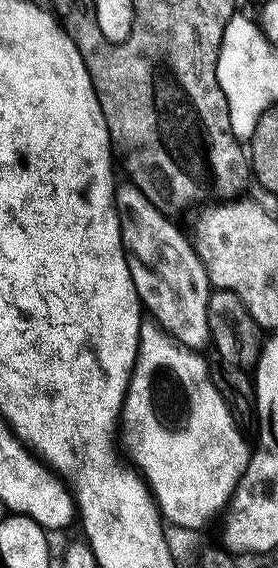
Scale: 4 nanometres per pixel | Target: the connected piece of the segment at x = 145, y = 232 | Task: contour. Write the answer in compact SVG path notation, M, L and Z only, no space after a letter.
M137 192L134 197L132 204L123 204L123 207L119 208L118 222L122 228L122 249L126 253L126 262L130 268L132 283L138 292L138 299L142 302L143 310L174 340L181 345L187 345L189 349L202 351L205 345L211 344L208 303L212 286L206 268L202 266L193 244L184 239L177 224L167 214L160 212L152 199L148 199L148 195Z

